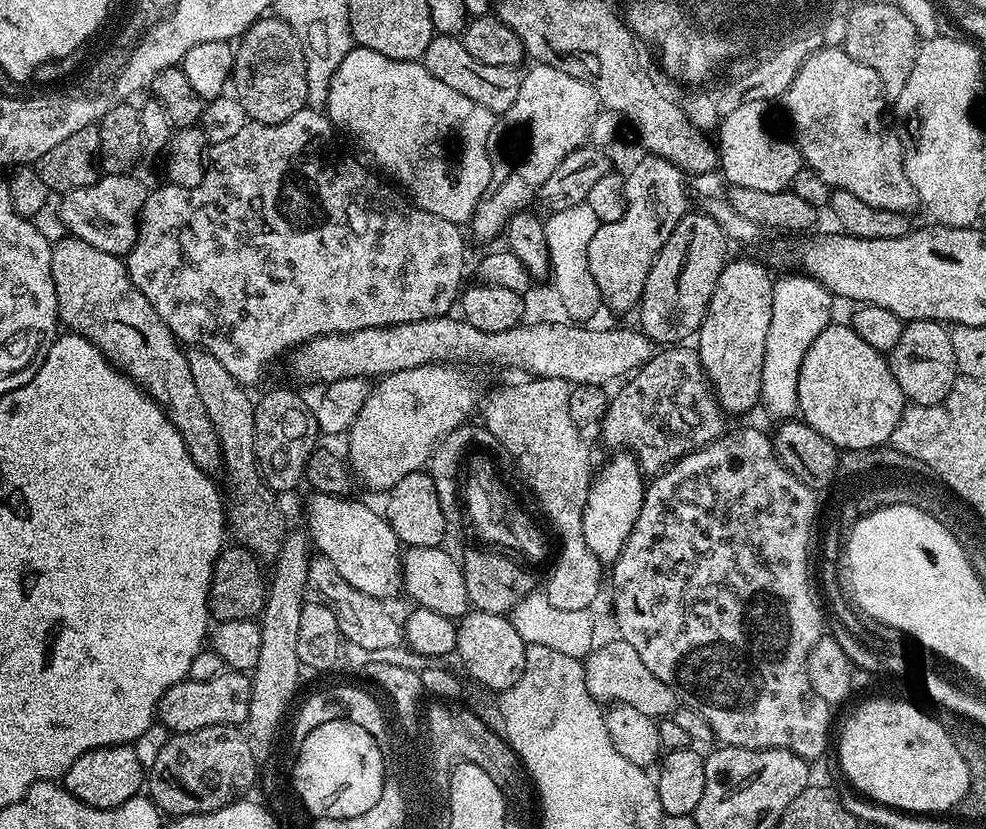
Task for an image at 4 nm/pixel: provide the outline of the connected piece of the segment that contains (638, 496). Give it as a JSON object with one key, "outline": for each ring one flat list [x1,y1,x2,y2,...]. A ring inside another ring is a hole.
{"outline":[[620,450,609,456,612,457,605,462,604,469,601,472,599,469,592,481,586,510,582,514,583,547,589,548,594,558,598,558,604,566,615,564,622,554,622,546,626,546,634,530,634,522,638,522,646,487,646,477,632,453]]}

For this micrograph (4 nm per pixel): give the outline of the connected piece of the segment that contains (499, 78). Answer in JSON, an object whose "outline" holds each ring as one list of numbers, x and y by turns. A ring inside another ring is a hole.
{"outline":[[433,35,422,63,434,78,438,78,438,82,446,82,446,86,458,90,458,94,466,94,466,98,478,102,478,106,486,106,486,110,494,114,510,110,510,106,514,106,514,98,518,98,521,73,516,68,486,66,486,62,478,62,478,58,473,58,456,36]]}

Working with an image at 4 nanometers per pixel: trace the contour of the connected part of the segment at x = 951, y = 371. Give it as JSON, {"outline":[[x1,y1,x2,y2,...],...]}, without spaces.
{"outline":[[909,320,898,338,898,346,887,353,888,368,904,392,905,401,913,404,941,404,950,394,958,375,954,346,950,346,949,329,939,320]]}

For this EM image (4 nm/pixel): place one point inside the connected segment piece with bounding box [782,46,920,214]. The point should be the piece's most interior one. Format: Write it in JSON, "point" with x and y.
{"point":[836,106]}

